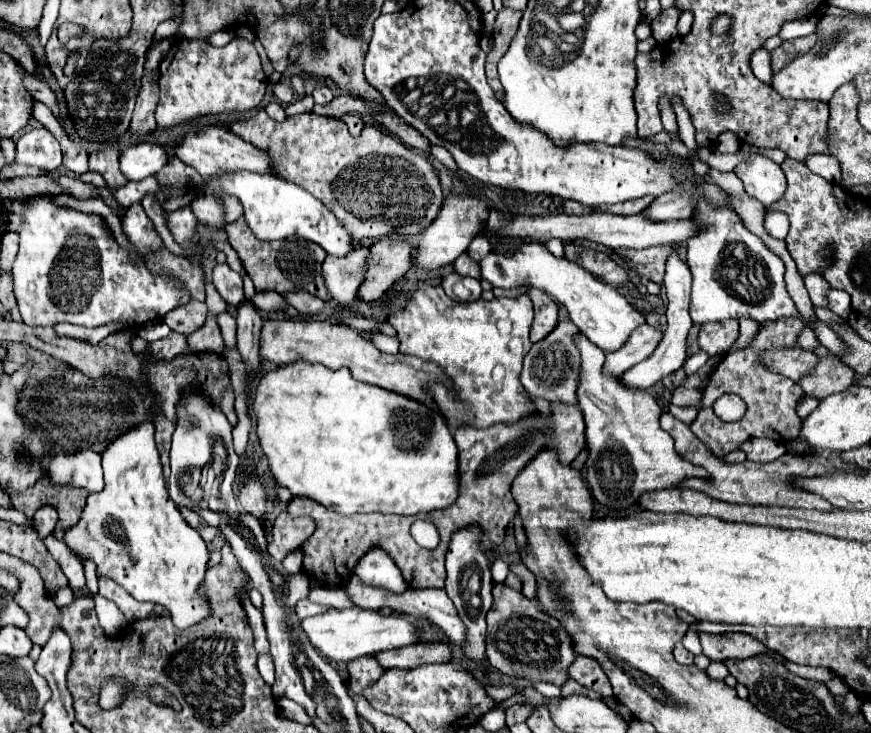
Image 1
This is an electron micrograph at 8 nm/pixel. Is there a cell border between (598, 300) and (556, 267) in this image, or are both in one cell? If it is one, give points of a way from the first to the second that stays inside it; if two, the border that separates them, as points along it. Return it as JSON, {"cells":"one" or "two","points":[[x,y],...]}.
{"cells":"one","points":[[571,287]]}

